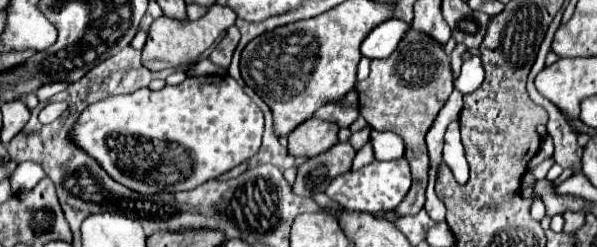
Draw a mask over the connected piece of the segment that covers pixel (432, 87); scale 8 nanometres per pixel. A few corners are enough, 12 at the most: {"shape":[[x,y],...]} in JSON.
{"shape":[[409,30],[357,82],[359,112],[405,140],[413,186],[425,206],[425,136],[453,92],[449,56]]}

